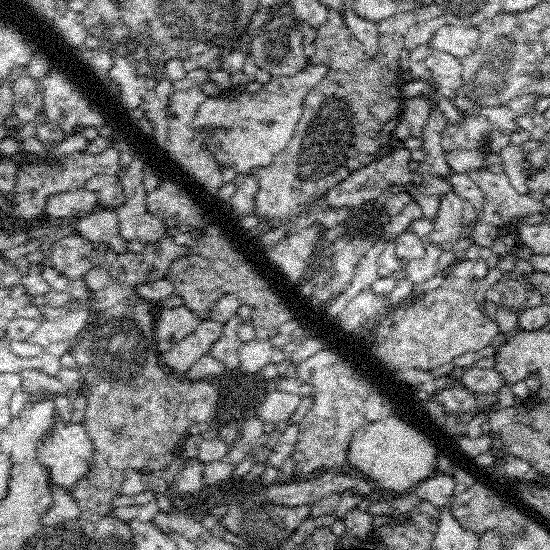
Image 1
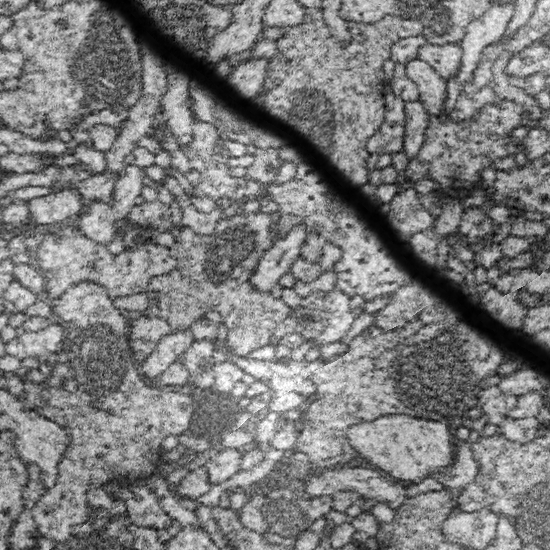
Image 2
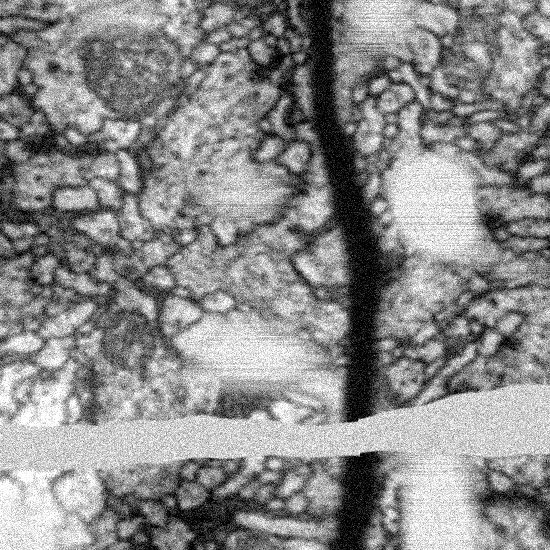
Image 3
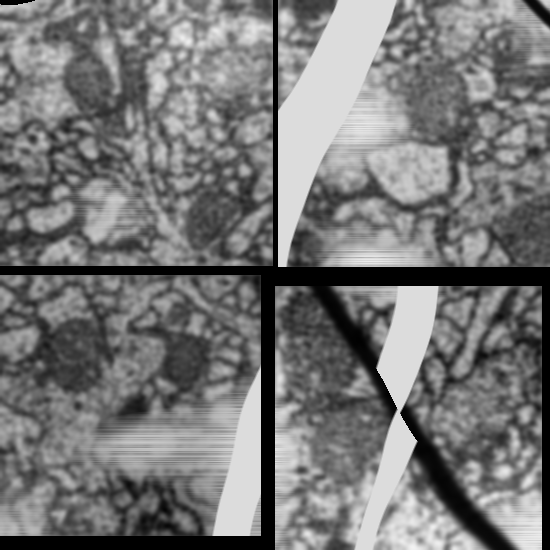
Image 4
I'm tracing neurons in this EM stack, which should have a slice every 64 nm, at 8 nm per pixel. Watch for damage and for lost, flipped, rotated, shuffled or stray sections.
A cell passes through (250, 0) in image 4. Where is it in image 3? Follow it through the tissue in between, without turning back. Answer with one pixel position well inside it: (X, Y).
(278, 25)

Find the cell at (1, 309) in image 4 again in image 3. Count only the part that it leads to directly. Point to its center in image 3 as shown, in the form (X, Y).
(45, 267)

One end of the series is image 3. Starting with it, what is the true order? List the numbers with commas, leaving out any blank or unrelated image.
3, 1, 2, 4

